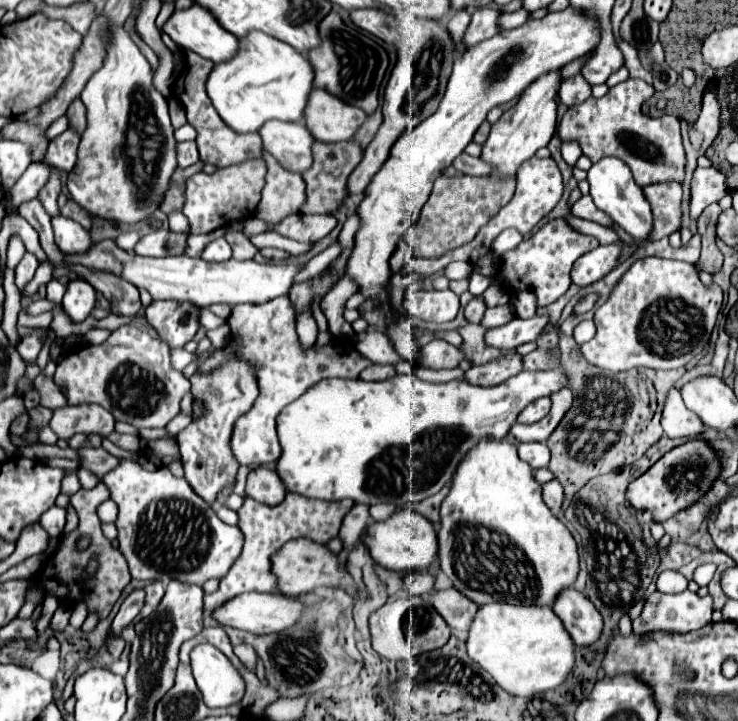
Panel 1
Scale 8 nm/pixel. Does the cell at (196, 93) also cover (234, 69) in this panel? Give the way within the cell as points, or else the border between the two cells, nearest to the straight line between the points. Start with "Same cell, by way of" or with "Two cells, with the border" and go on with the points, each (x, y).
Two cells, with the border (215, 64), (214, 69), (209, 74), (206, 89), (208, 97), (212, 100), (218, 115), (236, 133), (258, 132)

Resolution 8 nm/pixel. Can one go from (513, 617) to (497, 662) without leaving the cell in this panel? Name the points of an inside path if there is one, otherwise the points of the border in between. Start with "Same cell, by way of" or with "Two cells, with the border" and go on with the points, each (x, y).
Same cell, by way of (503, 637)

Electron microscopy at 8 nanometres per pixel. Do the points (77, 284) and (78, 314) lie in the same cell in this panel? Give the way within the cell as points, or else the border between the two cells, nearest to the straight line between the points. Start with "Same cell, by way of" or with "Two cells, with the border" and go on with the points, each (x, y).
Same cell, by way of (70, 306)

